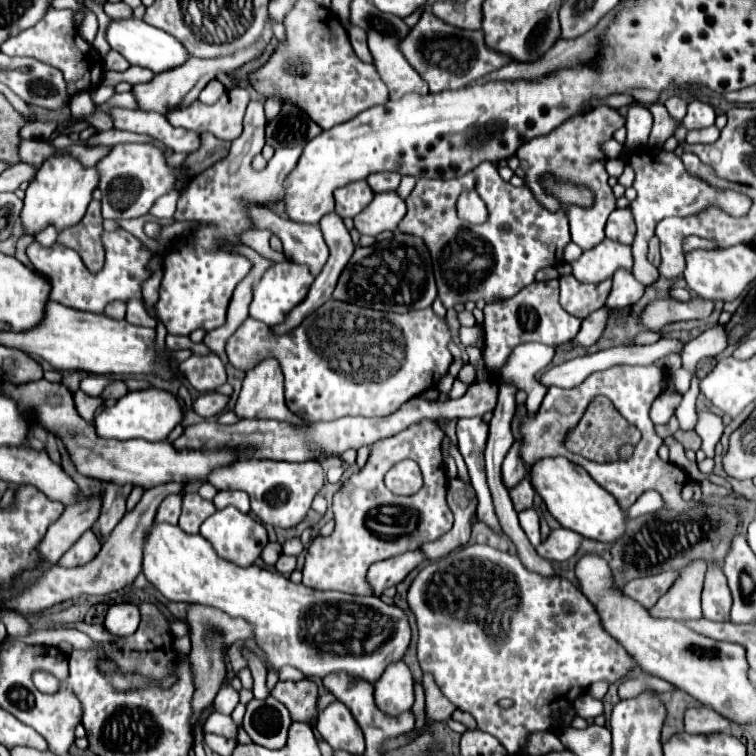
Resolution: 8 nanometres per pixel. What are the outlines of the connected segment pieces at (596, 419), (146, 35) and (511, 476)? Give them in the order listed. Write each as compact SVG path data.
M594 397L584 413L584 417L580 419L580 423L576 425L576 429L568 435L566 447L590 461L596 463L608 463L608 461L618 461L620 459L620 447L622 445L636 445L640 441L640 433L638 429L634 429L634 425L630 425L620 413L618 409L612 405L612 401L608 397Z
M136 17L110 21L110 25L106 27L106 41L130 65L146 67L154 73L162 73L162 71L168 71L172 67L178 67L188 59L186 49L182 49L182 44L175 37L170 37L168 33L162 33L160 29L152 27Z
M520 443L512 445L512 449L508 451L508 455L502 463L502 483L506 485L506 489L516 487L528 475L526 467L522 465L522 459L518 459L518 445Z

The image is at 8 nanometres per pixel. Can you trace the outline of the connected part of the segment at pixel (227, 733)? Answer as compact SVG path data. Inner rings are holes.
M218 711L208 715L202 729L204 729L204 733L216 733L216 735L222 735L222 737L228 737L228 739L236 739L236 735L238 735L238 727L234 725L232 717L222 715Z

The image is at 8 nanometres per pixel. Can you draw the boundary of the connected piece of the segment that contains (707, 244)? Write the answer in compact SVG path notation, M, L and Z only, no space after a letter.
M690 235L690 237L684 239L682 249L684 249L684 253L690 253L690 251L694 251L694 249L718 249L718 243L712 241L712 239L704 239L704 237L694 237L694 235Z

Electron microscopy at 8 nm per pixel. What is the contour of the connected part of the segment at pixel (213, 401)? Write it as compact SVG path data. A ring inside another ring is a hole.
M210 391L210 393L204 393L196 399L194 411L208 419L208 417L214 417L214 415L222 413L226 409L228 401L230 401L230 397L226 397L222 393L216 393L216 391Z

